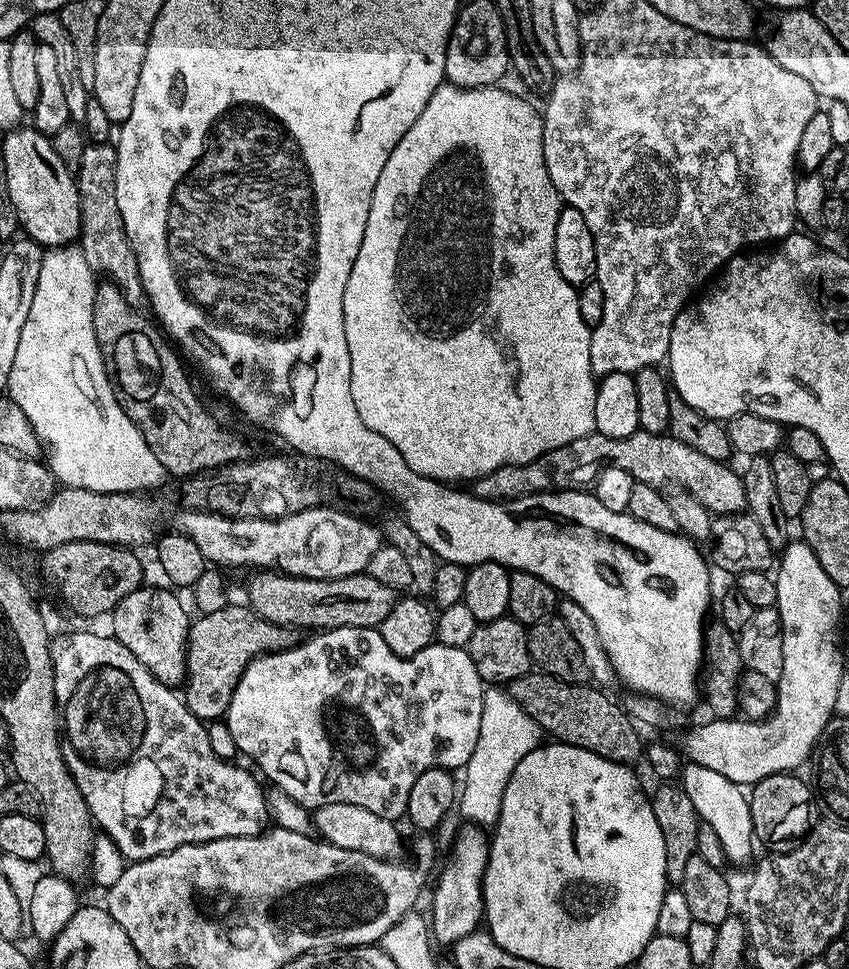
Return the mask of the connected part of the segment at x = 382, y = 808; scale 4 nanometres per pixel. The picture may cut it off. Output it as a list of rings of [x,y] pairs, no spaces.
[[[329,628],[309,636],[312,636],[309,640],[301,639],[292,648],[267,652],[264,656],[251,660],[236,684],[226,713],[228,728],[238,753],[248,755],[272,779],[271,783],[275,787],[286,790],[286,794],[290,794],[309,810],[321,808],[330,802],[350,802],[387,820],[399,821],[407,813],[410,790],[414,787],[418,774],[431,768],[460,770],[464,765],[472,763],[480,746],[478,730],[482,730],[486,681],[478,674],[467,648],[433,642],[426,646],[426,650],[418,650],[418,654],[399,656],[394,654],[394,650],[390,650],[390,646],[386,646],[386,642],[382,642],[382,634],[374,628]]]

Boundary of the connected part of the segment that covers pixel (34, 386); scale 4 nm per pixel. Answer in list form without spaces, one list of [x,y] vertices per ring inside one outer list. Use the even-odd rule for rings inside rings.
[[[79,246],[50,248],[45,251],[42,258],[42,271],[38,273],[38,290],[34,293],[34,306],[30,306],[30,318],[26,318],[26,326],[22,326],[22,338],[18,338],[18,354],[14,354],[14,370],[10,370],[7,395],[11,396],[12,401],[20,407],[22,414],[26,414],[37,437],[42,438],[46,452],[48,448],[49,458],[47,457],[47,459],[50,461],[50,471],[61,485],[70,488],[98,490],[99,492],[147,493],[149,489],[158,487],[163,480],[166,480],[166,473],[162,462],[158,462],[158,458],[154,458],[154,450],[150,450],[146,438],[142,438],[138,426],[134,426],[134,422],[130,422],[130,418],[116,401],[112,383],[108,380],[108,372],[104,368],[104,359],[100,353],[98,338],[94,334],[94,298],[96,297],[97,283],[97,273],[93,272],[90,262],[86,262],[86,254],[82,254]]]

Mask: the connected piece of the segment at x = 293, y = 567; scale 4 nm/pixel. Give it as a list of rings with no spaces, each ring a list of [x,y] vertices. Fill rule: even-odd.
[[[340,506],[307,508],[281,516],[279,520],[183,511],[173,514],[171,531],[194,538],[205,561],[225,569],[235,564],[253,564],[256,570],[279,570],[290,576],[301,576],[304,580],[346,578],[361,575],[370,558],[374,558],[374,550],[378,550],[382,543],[382,532],[377,525],[375,528],[370,521],[360,520],[364,518],[344,511]]]

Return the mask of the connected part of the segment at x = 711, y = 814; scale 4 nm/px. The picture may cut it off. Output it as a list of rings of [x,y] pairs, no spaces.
[[[687,761],[681,767],[680,785],[694,803],[701,821],[712,826],[714,834],[718,834],[729,863],[746,861],[754,845],[753,819],[750,818],[749,797],[741,785],[723,777],[713,765],[699,761]]]

